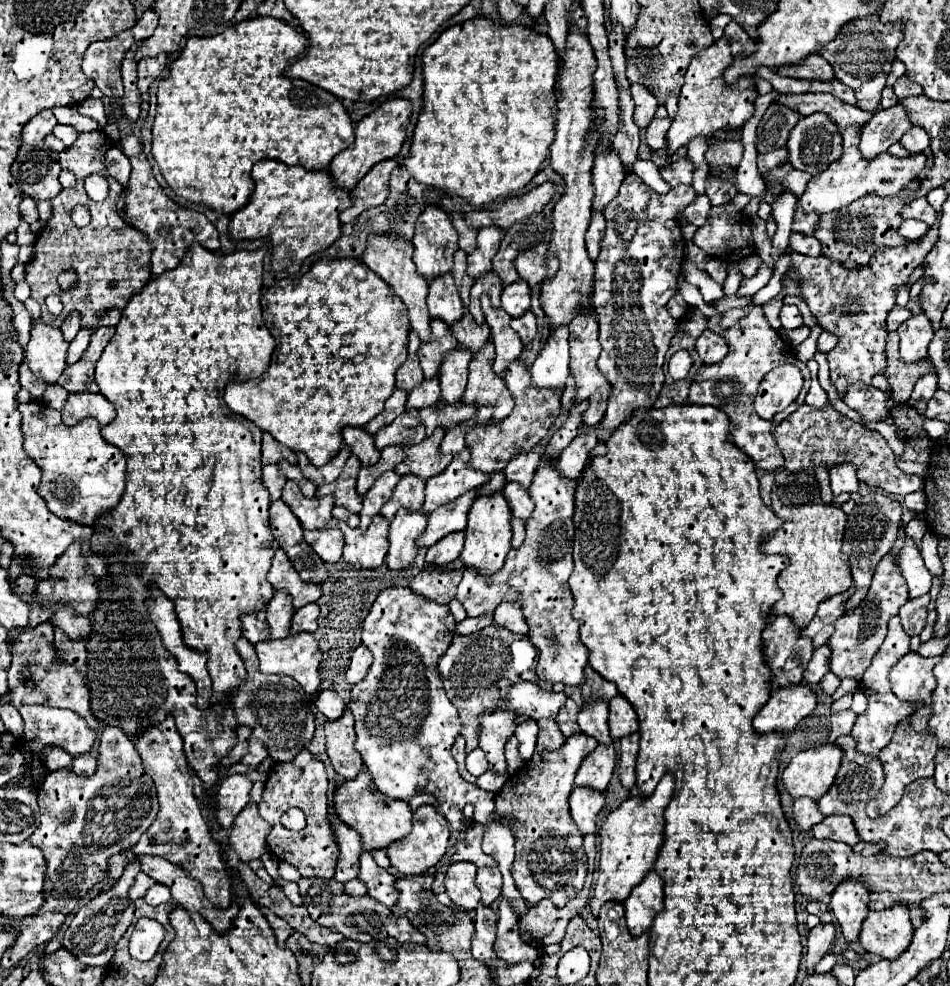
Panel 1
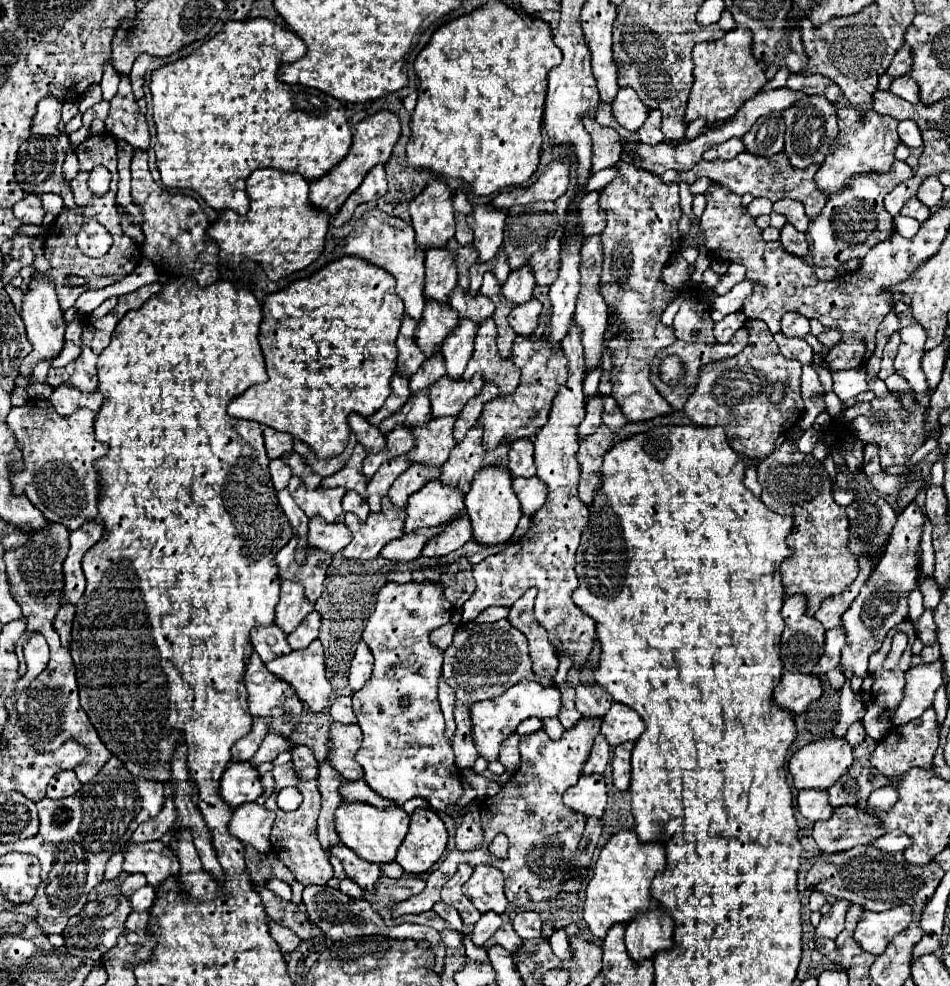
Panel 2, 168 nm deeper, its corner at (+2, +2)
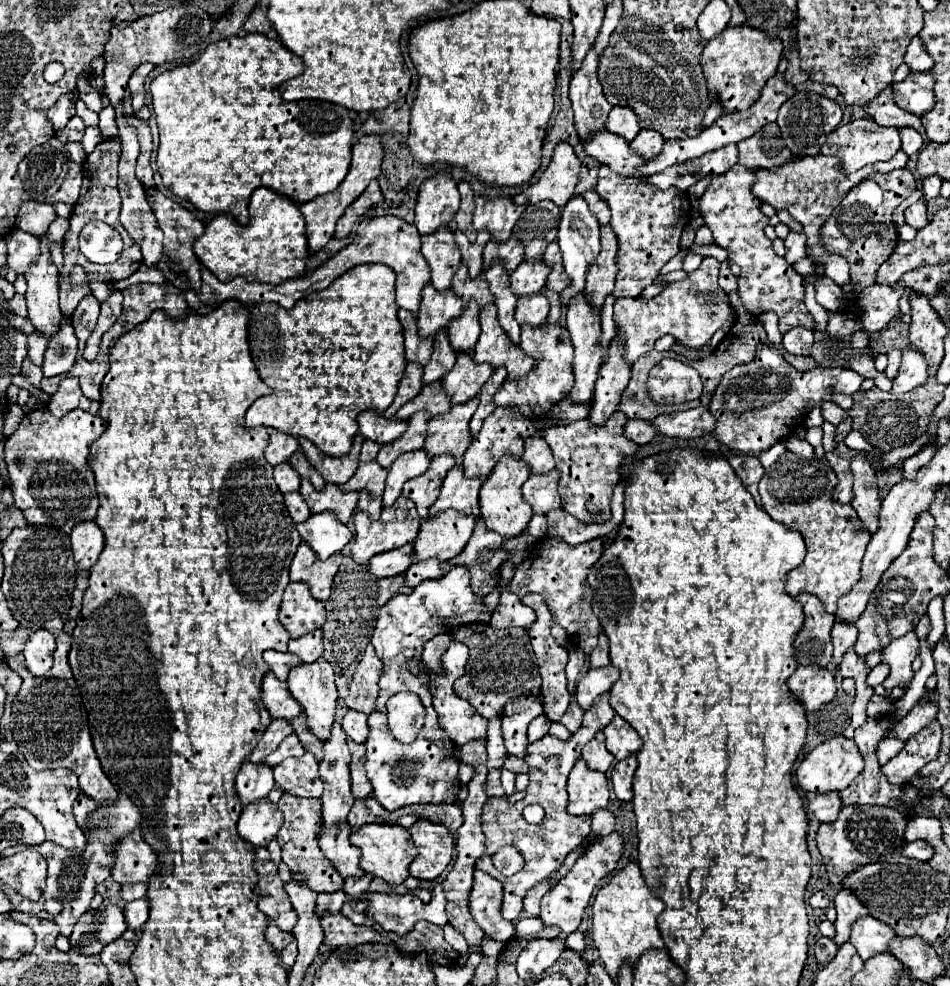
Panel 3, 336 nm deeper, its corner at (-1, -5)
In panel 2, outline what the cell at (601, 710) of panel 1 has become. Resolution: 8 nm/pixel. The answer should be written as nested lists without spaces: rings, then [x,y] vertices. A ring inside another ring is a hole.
[[[579,683],[575,687],[575,705],[583,717],[603,717],[613,705],[613,699],[599,683],[593,685]]]

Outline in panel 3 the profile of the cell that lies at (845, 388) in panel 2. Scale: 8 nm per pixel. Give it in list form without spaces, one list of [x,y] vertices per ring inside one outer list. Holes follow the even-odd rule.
[[[760,344],[756,348],[756,358],[726,372],[712,394],[710,412],[716,418],[712,434],[734,454],[760,454],[772,444],[792,436],[810,410],[824,398],[834,394],[854,394],[860,390],[862,382],[864,378],[850,368],[818,366],[816,370],[800,374],[784,360],[780,350],[770,348],[770,344]]]

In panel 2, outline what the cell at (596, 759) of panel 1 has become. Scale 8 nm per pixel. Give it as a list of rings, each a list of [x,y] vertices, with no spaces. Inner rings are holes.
[[[597,735],[593,747],[591,747],[591,753],[589,753],[589,759],[583,767],[583,773],[585,775],[593,775],[593,773],[603,773],[607,763],[609,763],[609,753],[611,753],[611,745],[605,741],[605,735]]]

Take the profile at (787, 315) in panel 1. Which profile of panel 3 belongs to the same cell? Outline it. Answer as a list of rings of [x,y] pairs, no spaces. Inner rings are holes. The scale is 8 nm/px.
[[[792,328],[784,334],[784,348],[790,354],[798,354],[798,356],[810,356],[810,348],[814,344],[814,332],[808,328]]]

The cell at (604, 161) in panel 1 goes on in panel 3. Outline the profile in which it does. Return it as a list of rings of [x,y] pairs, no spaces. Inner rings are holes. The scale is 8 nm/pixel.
[[[590,50],[588,58],[584,58],[582,66],[572,74],[570,80],[570,100],[574,110],[574,122],[580,140],[588,142],[588,138],[596,130],[604,130],[612,104],[604,98],[600,82],[596,78],[598,58]]]

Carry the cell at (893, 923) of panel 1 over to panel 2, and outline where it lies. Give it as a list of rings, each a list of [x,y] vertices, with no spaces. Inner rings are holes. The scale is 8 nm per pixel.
[[[899,905],[883,913],[865,911],[855,927],[853,939],[871,955],[883,955],[889,941],[911,923],[911,907]]]

